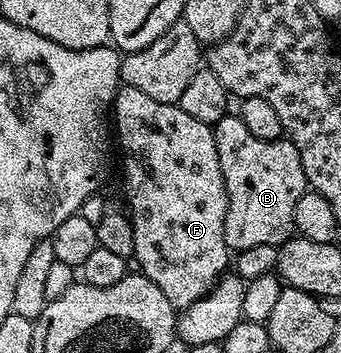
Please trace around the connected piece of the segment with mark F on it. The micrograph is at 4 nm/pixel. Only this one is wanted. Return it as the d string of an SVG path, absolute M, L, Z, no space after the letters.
M123 85L115 95L113 102L113 129L119 132L117 137L117 149L123 152L123 193L127 196L126 208L133 223L133 243L135 244L135 259L140 264L139 273L148 277L169 299L169 303L175 310L184 311L188 307L197 303L205 296L225 273L229 265L229 250L225 243L225 211L227 210L227 188L221 175L221 163L217 159L217 143L215 142L215 130L205 123L197 123L193 115L185 115L178 105L169 103L157 103L157 99L149 99L149 95L144 95L142 91L137 91L137 87Z

